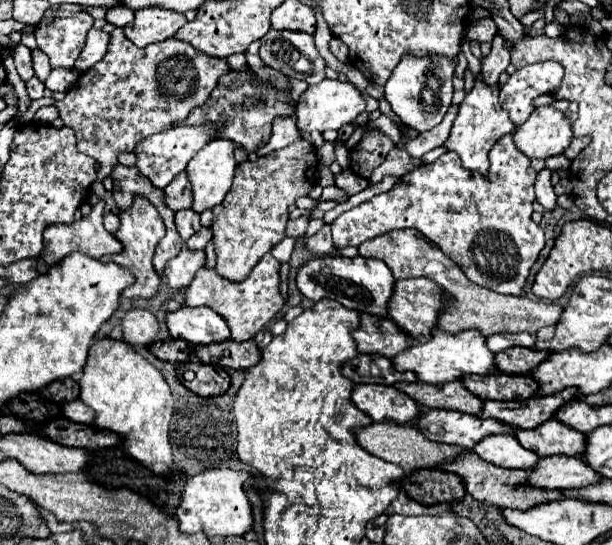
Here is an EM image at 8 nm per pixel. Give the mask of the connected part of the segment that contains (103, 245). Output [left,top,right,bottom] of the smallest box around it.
[38,199,122,273]

